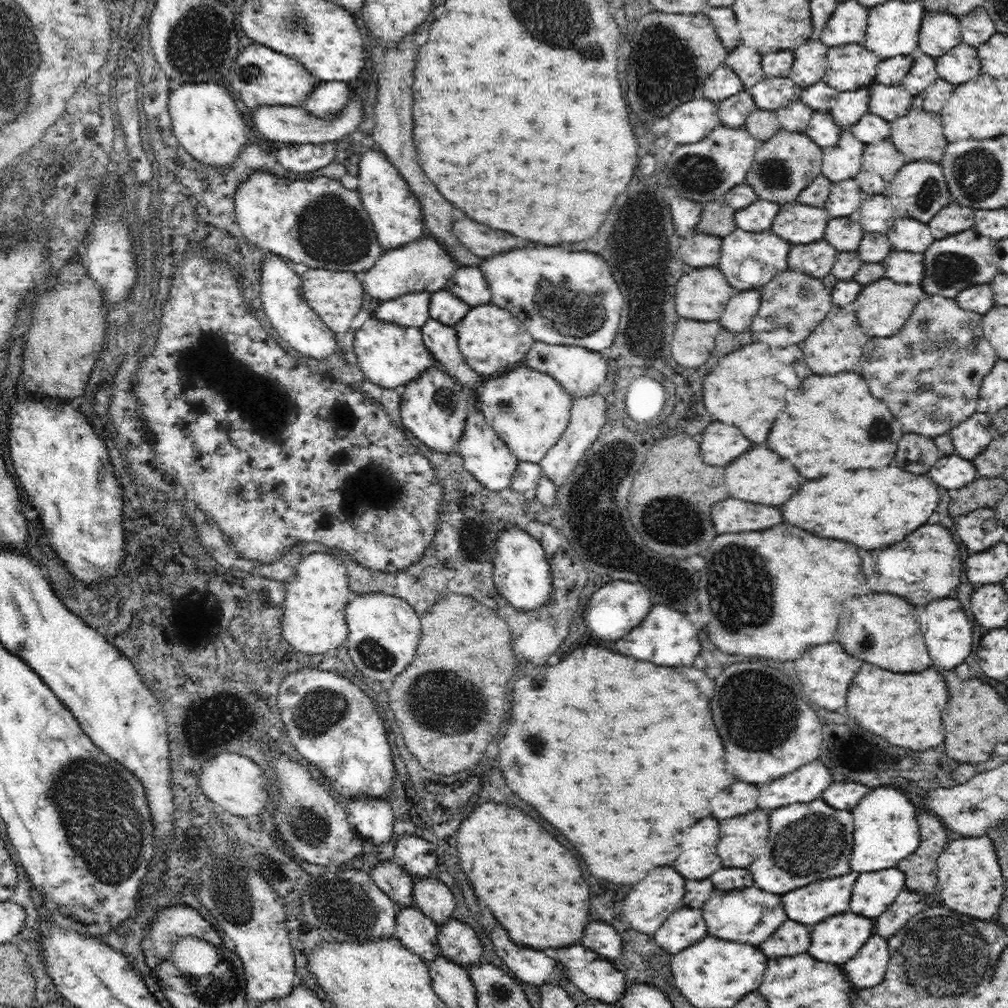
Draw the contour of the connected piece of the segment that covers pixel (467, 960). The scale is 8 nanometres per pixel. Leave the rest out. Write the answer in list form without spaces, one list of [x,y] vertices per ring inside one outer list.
[[[453,917],[439,927],[437,943],[441,948],[441,954],[455,964],[460,964],[470,974],[470,965],[481,962],[482,944],[474,928],[460,919]]]

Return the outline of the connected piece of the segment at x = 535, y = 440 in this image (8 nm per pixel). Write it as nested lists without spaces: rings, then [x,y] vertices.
[[[524,363],[499,377],[484,378],[479,396],[479,409],[486,422],[507,444],[510,452],[519,461],[536,464],[539,464],[566,430],[572,405],[573,396],[555,378],[532,370]]]

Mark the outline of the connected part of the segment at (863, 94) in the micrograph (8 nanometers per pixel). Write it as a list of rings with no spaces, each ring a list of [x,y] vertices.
[[[868,87],[839,92],[830,99],[829,112],[835,123],[843,129],[848,129],[860,120],[863,114],[869,112],[870,91]]]

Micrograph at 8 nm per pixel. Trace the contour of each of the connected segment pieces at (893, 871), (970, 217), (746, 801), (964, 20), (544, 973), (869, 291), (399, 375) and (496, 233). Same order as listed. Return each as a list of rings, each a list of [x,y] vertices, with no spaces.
[[[896,867],[860,874],[852,890],[852,912],[866,918],[880,916],[904,888],[904,880],[904,872]]]
[[[948,203],[946,208],[941,208],[930,219],[930,230],[935,240],[940,240],[946,236],[962,232],[968,228],[974,228],[974,212],[972,208],[960,206],[960,204]]]
[[[734,782],[724,792],[716,794],[712,800],[714,818],[730,818],[734,814],[744,814],[754,810],[758,804],[758,788],[746,782]]]
[[[982,6],[959,18],[959,22],[963,41],[974,48],[988,42],[997,33],[994,22]]]
[[[500,924],[492,928],[490,938],[502,962],[516,974],[516,979],[520,982],[540,988],[544,984],[559,984],[564,977],[558,970],[557,961],[528,946],[516,946]]]
[[[886,277],[881,278],[878,282],[863,287],[862,294],[854,302],[854,306],[858,308],[857,322],[872,324],[872,320],[874,320],[876,326],[861,326],[863,330],[866,330],[866,328],[874,328],[872,334],[868,334],[870,338],[892,336],[910,318],[914,307],[920,302],[920,298],[922,298],[922,292],[923,289],[920,285],[902,286],[902,284],[896,284],[892,279]]]
[[[373,313],[356,330],[353,348],[366,380],[384,388],[401,390],[428,368],[439,367],[438,361],[430,355],[422,340],[421,328],[384,322],[373,316]]]
[[[466,216],[456,220],[452,230],[454,230],[454,235],[460,239],[460,243],[474,252],[476,256],[496,256],[500,252],[508,252],[512,248],[526,246],[526,240],[522,240],[522,238],[516,238],[504,230],[492,230]]]

